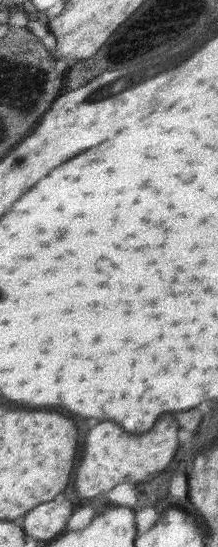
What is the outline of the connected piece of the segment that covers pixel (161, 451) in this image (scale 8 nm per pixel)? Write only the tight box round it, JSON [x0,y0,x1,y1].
[75,414,179,498]

